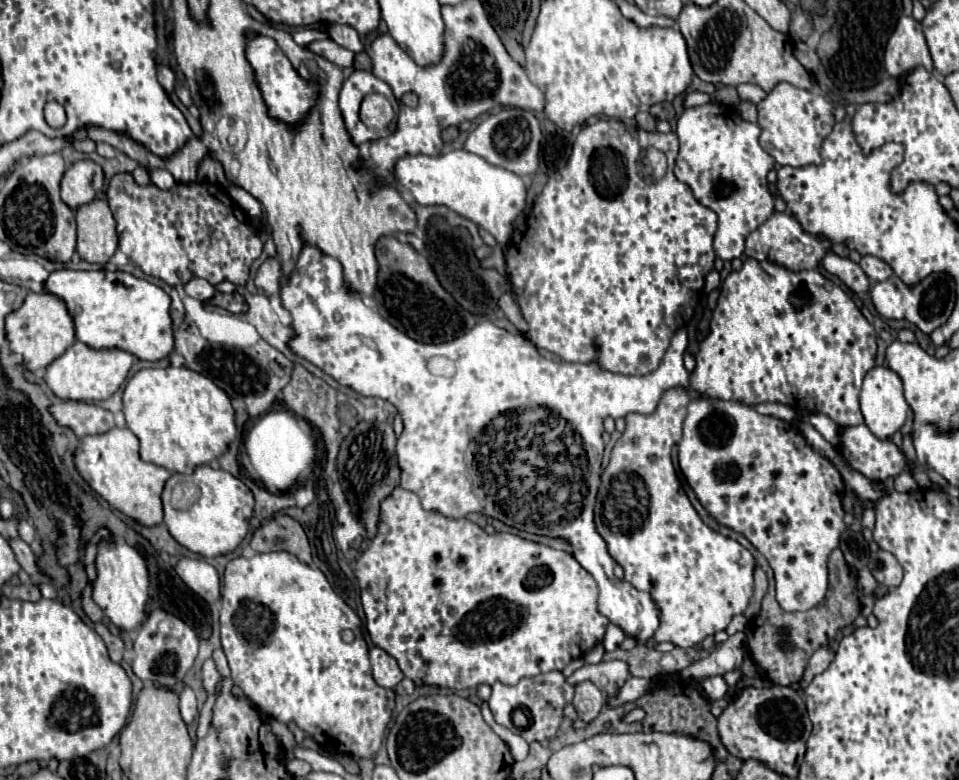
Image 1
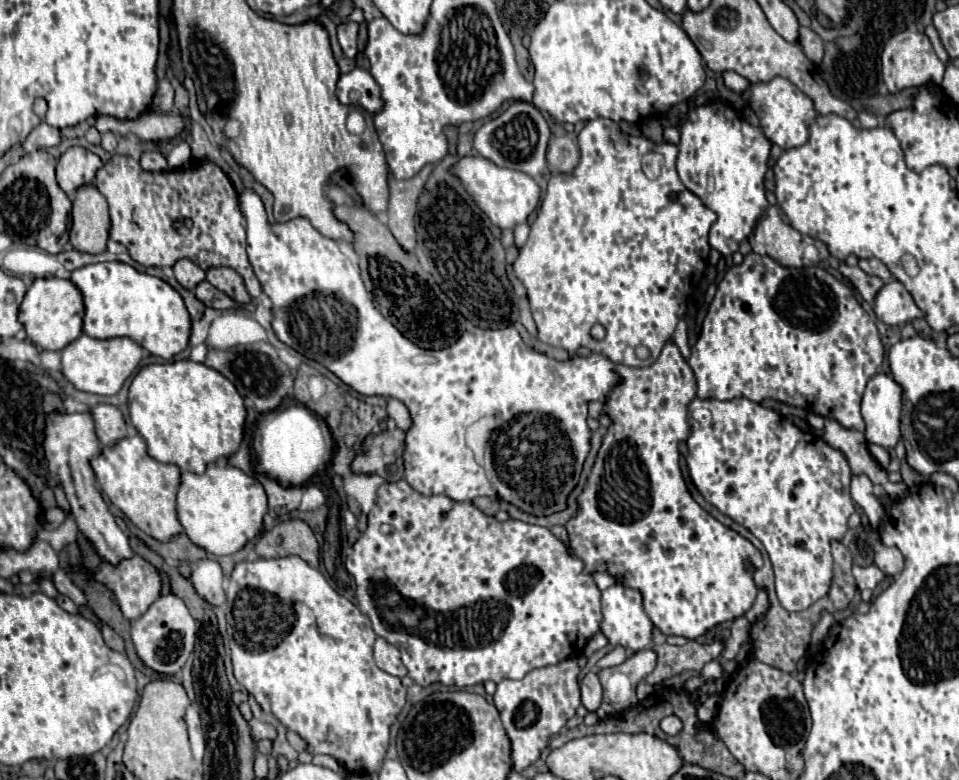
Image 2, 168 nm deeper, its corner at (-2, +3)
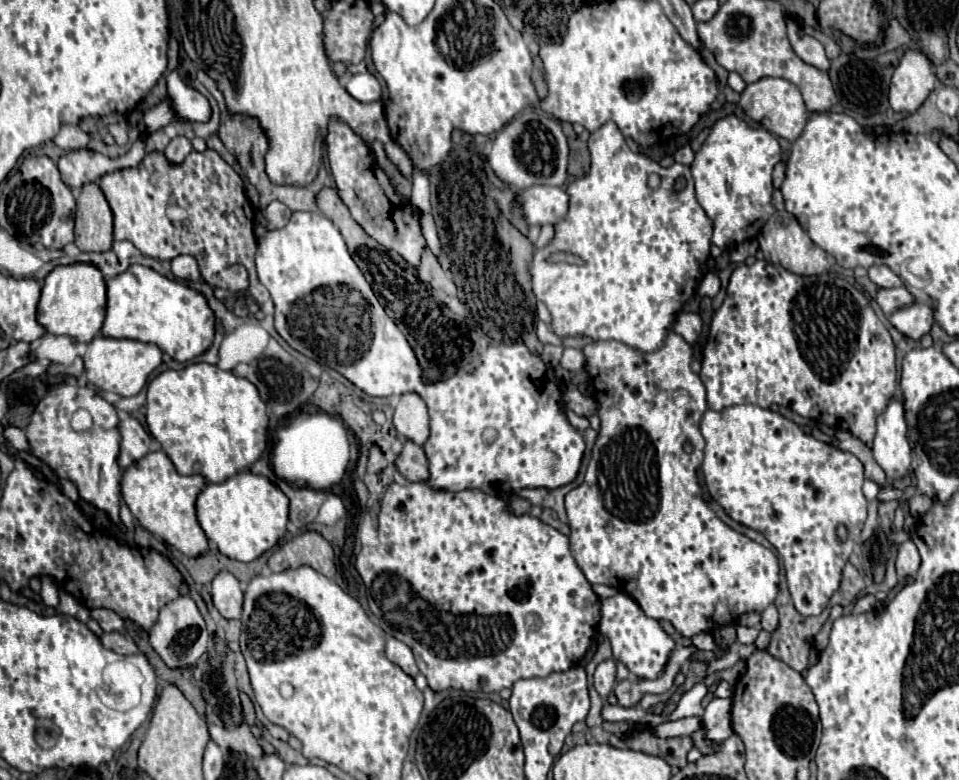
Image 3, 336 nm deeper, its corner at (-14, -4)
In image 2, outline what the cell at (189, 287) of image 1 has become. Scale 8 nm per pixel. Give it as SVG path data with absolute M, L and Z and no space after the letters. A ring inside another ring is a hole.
M178 260L174 264L174 276L176 280L190 292L194 292L194 288L206 278L206 272L202 268L198 268L194 262L190 260Z

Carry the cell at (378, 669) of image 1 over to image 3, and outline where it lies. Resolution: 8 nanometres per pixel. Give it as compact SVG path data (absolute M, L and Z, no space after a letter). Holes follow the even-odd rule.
M390 637L388 643L386 643L386 657L388 657L392 663L400 665L402 671L408 673L410 677L416 677L416 675L418 675L418 667L416 667L414 655L412 655L412 649L410 649L406 643Z

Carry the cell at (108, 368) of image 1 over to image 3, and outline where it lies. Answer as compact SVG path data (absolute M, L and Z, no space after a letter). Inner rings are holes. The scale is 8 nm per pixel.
M96 335L88 343L88 351L84 355L86 377L88 381L102 391L118 393L120 397L136 395L148 381L148 375L162 363L162 351L152 343L142 343L134 339L112 339L104 335Z

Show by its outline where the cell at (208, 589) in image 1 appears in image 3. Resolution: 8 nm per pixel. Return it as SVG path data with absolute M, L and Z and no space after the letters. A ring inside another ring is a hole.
M222 571L212 581L212 601L224 619L240 619L242 615L242 589L240 581Z

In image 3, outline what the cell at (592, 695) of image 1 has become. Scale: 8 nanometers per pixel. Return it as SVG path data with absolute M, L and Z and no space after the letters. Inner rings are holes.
M606 659L596 667L594 673L594 687L600 693L600 697L608 697L614 689L616 683L616 661L614 659Z

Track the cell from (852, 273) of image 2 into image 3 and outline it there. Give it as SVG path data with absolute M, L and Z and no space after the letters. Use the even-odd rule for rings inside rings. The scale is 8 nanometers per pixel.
M898 287L898 289L878 289L878 297L876 297L876 303L880 305L880 309L886 313L886 315L892 315L894 311L902 309L902 307L908 307L910 303L914 303L914 297L908 289L904 287Z

